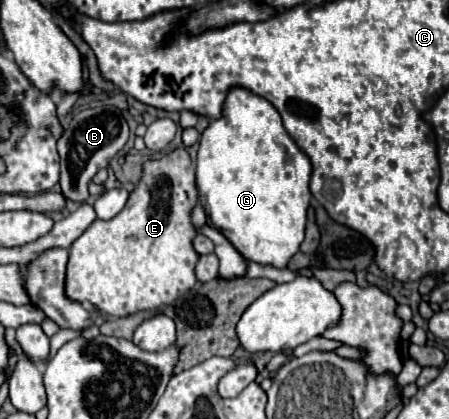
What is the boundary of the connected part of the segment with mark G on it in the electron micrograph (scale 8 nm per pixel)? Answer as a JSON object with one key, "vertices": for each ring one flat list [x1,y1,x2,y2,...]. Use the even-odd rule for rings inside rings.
{"vertices":[[242,86,230,88,220,118,210,120,200,136,196,158,196,186,208,222,212,222,214,228,218,228,246,260,286,268,288,260,300,250,306,228,306,210,312,200,308,188,310,172,312,164,308,156,284,130,278,110,266,98,252,94],[286,156,292,156,292,162,288,162]]}

